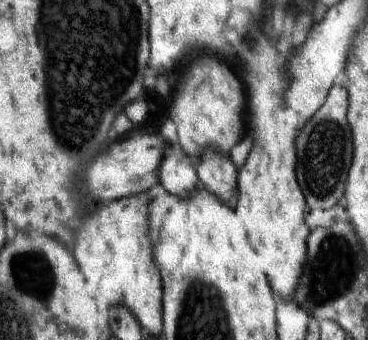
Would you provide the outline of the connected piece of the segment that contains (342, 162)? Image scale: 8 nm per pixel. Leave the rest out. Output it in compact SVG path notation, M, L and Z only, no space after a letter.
M334 84L324 104L304 124L296 140L296 180L298 180L298 186L302 186L306 204L312 210L314 208L328 210L336 206L338 200L344 196L344 184L346 184L350 162L352 162L352 130L346 122L346 110L348 110L346 88L340 84Z

